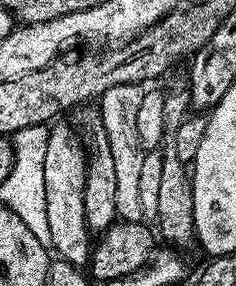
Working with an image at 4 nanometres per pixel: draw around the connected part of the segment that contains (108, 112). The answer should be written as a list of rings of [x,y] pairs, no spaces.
[[[141,83],[112,85],[100,97],[100,114],[104,133],[108,133],[108,145],[112,149],[112,162],[116,165],[116,209],[118,219],[127,223],[143,222],[140,209],[140,173],[144,170],[146,152],[140,145],[140,136],[136,134],[136,116],[140,113],[140,100],[144,98]]]

